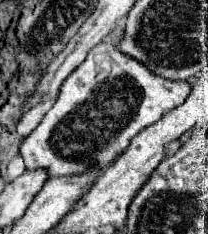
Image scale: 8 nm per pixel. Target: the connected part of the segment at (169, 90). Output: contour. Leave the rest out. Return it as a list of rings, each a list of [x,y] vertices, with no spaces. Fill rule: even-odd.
[[[118,25],[102,45],[96,45],[86,61],[74,69],[74,73],[62,83],[56,103],[44,115],[42,123],[22,141],[20,153],[26,169],[48,169],[52,177],[84,173],[92,161],[98,165],[110,165],[114,161],[114,149],[126,149],[130,139],[144,127],[156,123],[164,113],[180,105],[190,93],[190,85],[184,81],[170,81],[158,77],[146,69],[146,65],[126,57],[118,49],[122,41],[124,25]],[[64,149],[90,149],[84,157],[64,155]]]

